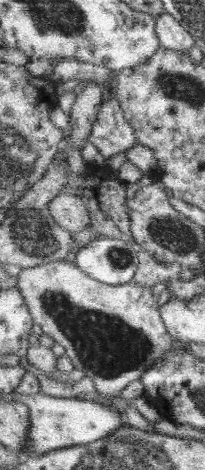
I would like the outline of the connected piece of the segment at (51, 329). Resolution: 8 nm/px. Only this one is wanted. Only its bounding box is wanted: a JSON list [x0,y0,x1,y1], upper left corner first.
[16,262,189,400]

